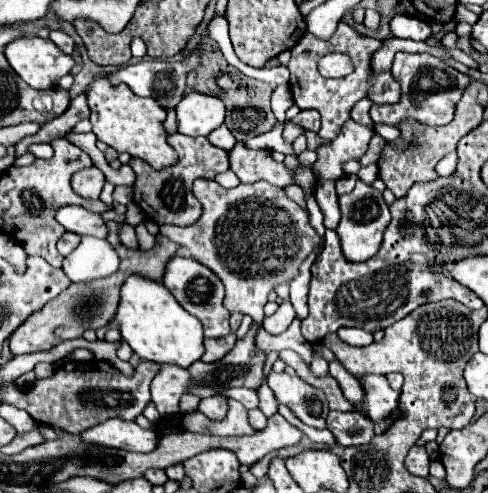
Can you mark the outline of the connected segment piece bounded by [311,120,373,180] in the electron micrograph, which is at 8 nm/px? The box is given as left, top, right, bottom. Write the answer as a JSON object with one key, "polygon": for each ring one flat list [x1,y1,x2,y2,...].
{"polygon":[[347,120,335,140,321,144,315,150,317,160,311,166,315,178,339,180,345,174,343,164,347,160,359,160,365,154,371,136,373,136,373,128,361,126,355,120]]}

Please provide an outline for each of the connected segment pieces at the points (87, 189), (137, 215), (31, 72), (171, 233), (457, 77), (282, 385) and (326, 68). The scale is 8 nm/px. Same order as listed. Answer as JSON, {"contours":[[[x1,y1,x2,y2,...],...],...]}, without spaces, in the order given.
{"contours":[[[83,170,83,172,77,172,71,180,71,186,73,190,83,196,83,198,91,198,91,200,97,200,103,186,105,186,105,176,103,172,95,172,95,170]],[[131,202,129,206,127,206,127,212,125,212,125,222,127,224,131,224,131,226,137,226,137,224,141,224,143,222,143,212,141,212,141,208,135,204,135,202]],[[21,36,5,46,5,56,15,72,31,86,39,90,55,88,59,78,71,72,75,66,73,54,65,54,49,38]],[[199,178,193,184,195,198,203,206,201,218,191,226,161,226,159,232,173,240,175,244,185,246,195,260,211,268,221,282,225,284,225,308,229,312,249,314,255,322,263,322,265,318,264,306,269,292,273,292,279,284,291,282,299,274,299,266,303,260,319,246,323,246,323,238,317,230,309,224,309,212,303,210,297,202,285,196,283,190,271,186,269,182,253,182,253,184,239,184,237,188,223,188,215,180]],[[399,52,393,62,391,70,395,80,407,80,403,82,403,110,399,104,373,104,371,106,371,118,375,124,389,124,399,126,397,122,405,120,417,120,425,126,439,126,453,120,453,112,457,102,461,100,463,90,471,84,471,78,467,74,457,72,443,60,431,56,431,54,407,54]],[[271,372,267,378,267,384,275,392,275,398,287,404,299,420,303,420,307,426,313,426,313,428,325,428,325,412,323,414,311,412,313,402,317,400,325,402,325,394,321,390,313,388,299,376,289,376,285,372,281,374]],[[327,54,319,60,319,72,321,72,321,76,327,76,327,78,341,78,341,76,347,76,349,72,353,72,353,64,351,64,349,56]]]}

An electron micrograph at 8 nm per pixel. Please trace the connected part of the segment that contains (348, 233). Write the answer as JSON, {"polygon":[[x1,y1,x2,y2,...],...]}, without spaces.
{"polygon":[[357,180,353,192,339,196,339,206,341,206,341,222,337,226,337,232,341,238,341,248,345,252,345,258,353,262,371,258,379,250,383,242,383,232,391,222,391,212,387,202,383,200,383,192,375,190,371,184,365,184,363,180]]}

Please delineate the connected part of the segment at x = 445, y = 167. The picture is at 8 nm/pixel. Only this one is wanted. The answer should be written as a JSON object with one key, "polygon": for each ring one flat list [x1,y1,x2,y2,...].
{"polygon":[[449,152,449,154,445,154,445,156,437,162,435,172,437,172,439,176,451,176,451,174,455,172,455,168,457,168,457,154,455,154,455,152]]}

